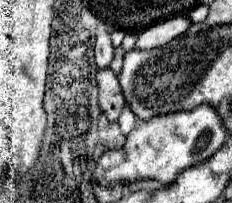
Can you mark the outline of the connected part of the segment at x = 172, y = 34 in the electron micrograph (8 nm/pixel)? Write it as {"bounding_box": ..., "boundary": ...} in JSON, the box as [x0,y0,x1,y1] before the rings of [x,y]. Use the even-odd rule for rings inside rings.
{"bounding_box":[135,16,191,50],"boundary":[[[181,16],[163,20],[159,24],[153,24],[151,28],[147,28],[139,36],[135,48],[137,50],[155,50],[155,48],[161,48],[161,46],[169,44],[171,40],[175,40],[177,36],[185,34],[189,26],[191,26],[191,20],[189,18],[181,18]]]}

